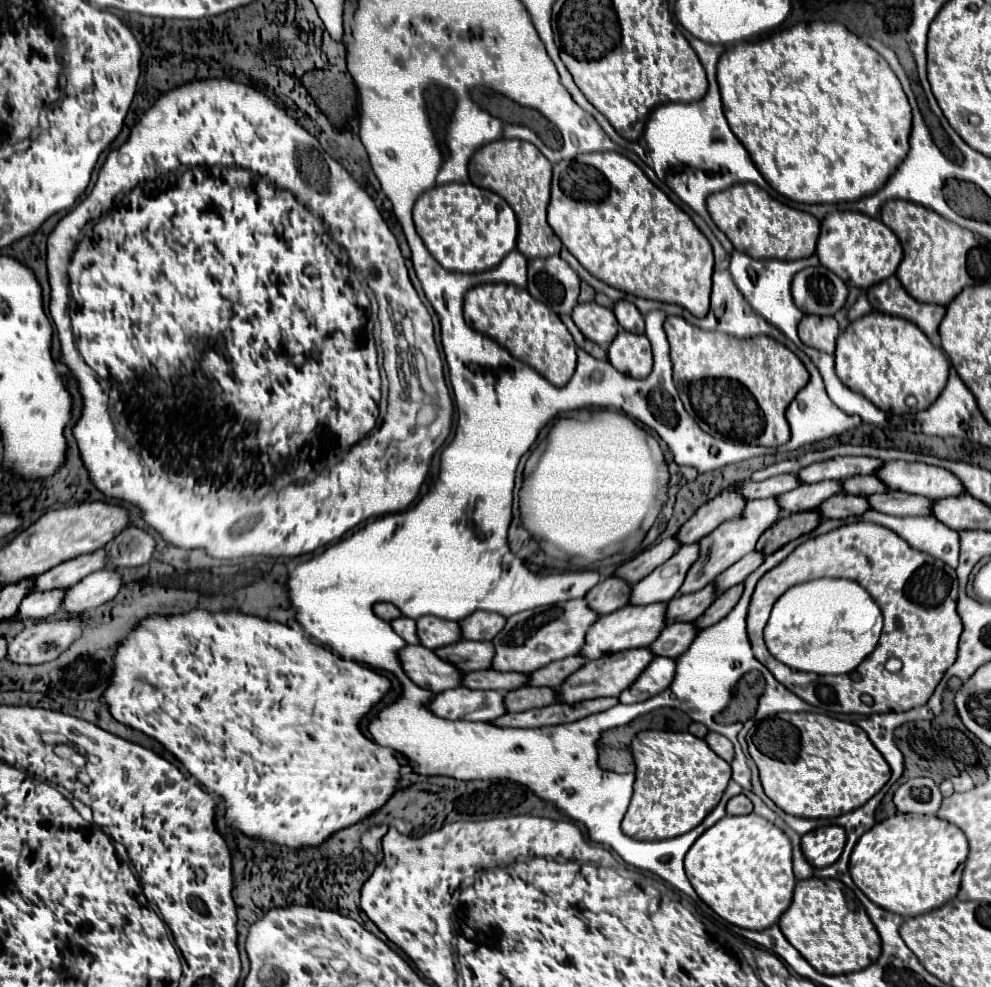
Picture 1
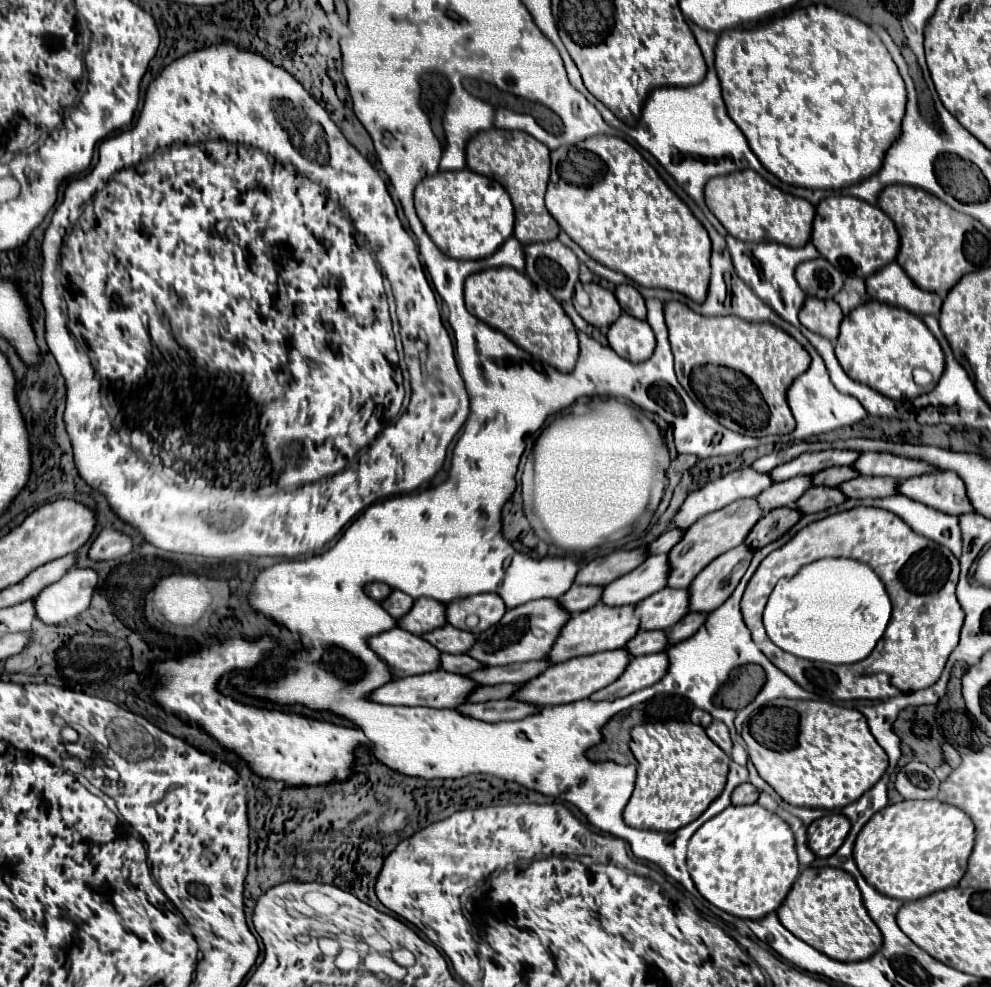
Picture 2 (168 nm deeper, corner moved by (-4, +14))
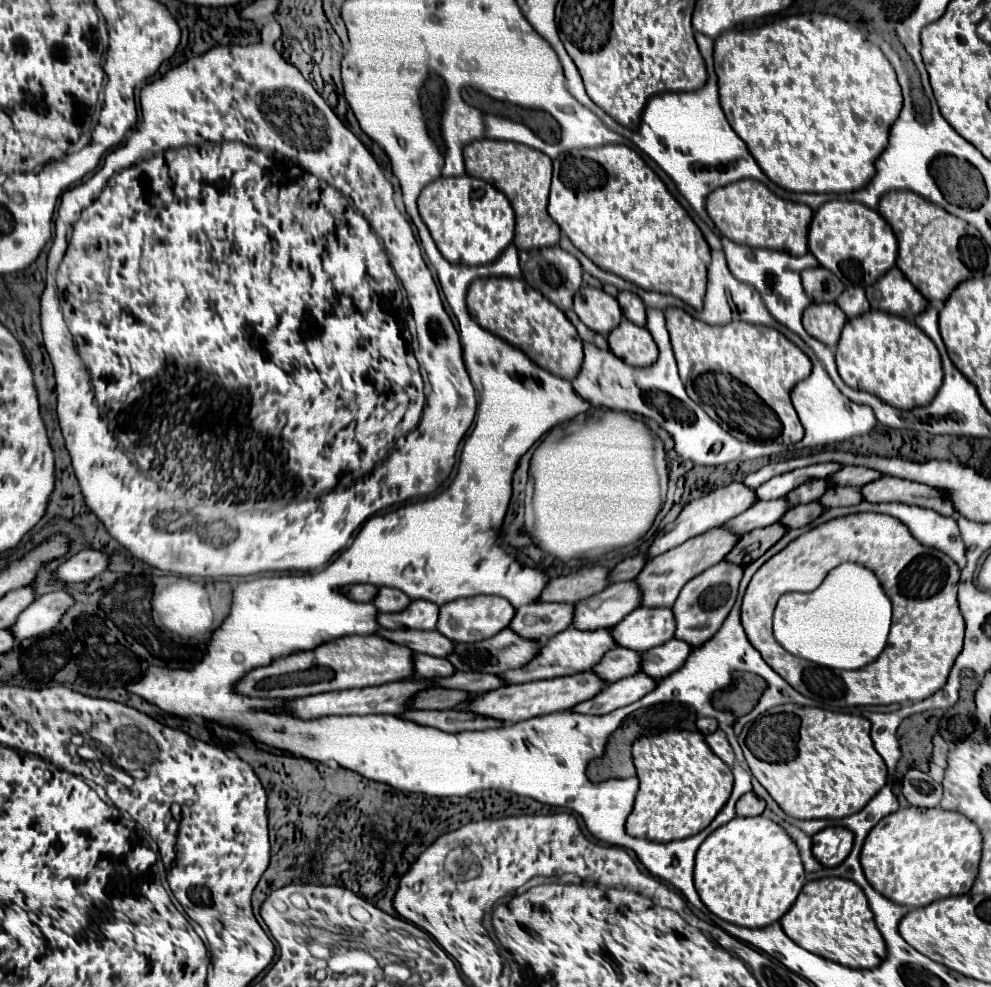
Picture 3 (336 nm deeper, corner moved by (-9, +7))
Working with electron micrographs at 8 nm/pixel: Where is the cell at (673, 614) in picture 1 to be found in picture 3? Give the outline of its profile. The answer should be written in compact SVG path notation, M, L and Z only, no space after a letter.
M636 608L612 628L612 636L624 648L646 652L674 638L676 620L672 608Z

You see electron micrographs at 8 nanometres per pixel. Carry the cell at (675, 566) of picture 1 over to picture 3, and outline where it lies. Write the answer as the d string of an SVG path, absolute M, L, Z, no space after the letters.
M636 580L616 582L576 604L574 626L582 630L612 628L642 604L642 592Z

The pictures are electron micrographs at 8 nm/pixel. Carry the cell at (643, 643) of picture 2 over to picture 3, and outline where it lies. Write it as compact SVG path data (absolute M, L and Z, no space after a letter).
M614 646L606 656L600 660L600 664L594 666L594 672L602 676L606 682L614 682L626 676L632 676L642 666L642 652L628 650L622 646Z

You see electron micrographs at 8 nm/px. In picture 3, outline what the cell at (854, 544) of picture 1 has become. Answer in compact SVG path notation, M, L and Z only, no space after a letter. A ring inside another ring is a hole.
M876 512L850 514L850 516L842 516L842 518L834 518L834 520L830 520L830 522L824 522L824 524L820 524L820 526L812 528L810 532L802 534L800 538L796 538L794 542L790 542L782 552L778 552L776 556L772 556L772 558L770 558L770 560L768 560L768 562L766 562L766 564L754 574L754 578L750 580L748 590L746 590L746 594L744 594L744 600L742 600L742 626L744 626L744 630L746 630L746 636L748 636L750 644L754 644L754 648L762 654L762 658L768 662L768 666L770 666L772 670L776 670L776 672L778 672L778 674L780 674L780 676L782 676L792 688L796 688L800 694L806 694L808 698L816 700L822 708L828 708L828 710L840 710L840 708L842 708L842 702L844 702L846 706L877 706L894 704L894 702L903 705L908 704L908 702L918 702L918 700L924 700L924 698L932 696L934 692L938 692L938 690L946 684L948 674L950 674L950 668L952 668L956 656L962 652L962 640L964 640L964 618L962 618L962 614L960 614L958 600L956 600L956 594L958 594L958 582L960 582L960 568L956 566L956 562L954 562L950 556L946 556L944 552L940 552L940 550L936 550L936 548L928 548L928 546L920 544L918 540L914 540L914 536L908 532L908 528L906 528L898 518L892 518L892 516L886 516L886 514L876 514ZM842 562L856 562L856 564L862 564L862 566L866 566L866 568L870 568L870 570L878 576L878 580L880 580L880 584L882 584L886 596L888 596L890 602L892 602L892 610L894 610L894 614L892 614L892 628L890 628L890 636L888 636L888 644L886 644L882 656L880 656L878 660L874 660L874 664L868 664L866 668L860 668L860 670L854 670L854 672L834 672L834 670L830 670L830 668L822 668L822 666L818 666L818 664L812 666L810 662L798 660L796 656L790 656L790 654L788 654L788 652L786 652L786 650L774 640L774 636L772 636L772 612L774 612L774 606L776 606L778 598L780 598L782 594L786 594L786 592L810 592L810 590L818 588L818 584L824 580L824 576L826 576L832 568L836 568L838 564L842 564Z

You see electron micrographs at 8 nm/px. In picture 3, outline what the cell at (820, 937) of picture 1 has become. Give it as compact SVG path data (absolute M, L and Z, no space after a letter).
M820 878L806 882L780 924L786 936L804 950L848 968L876 968L886 958L886 944L874 924L868 900L852 880Z

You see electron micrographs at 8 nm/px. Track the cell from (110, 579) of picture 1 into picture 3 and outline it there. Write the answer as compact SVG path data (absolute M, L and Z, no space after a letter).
M64 590L44 594L34 600L16 620L16 624L10 628L16 632L16 638L34 638L40 636L52 628L56 628L64 614L74 606L74 596L70 596Z

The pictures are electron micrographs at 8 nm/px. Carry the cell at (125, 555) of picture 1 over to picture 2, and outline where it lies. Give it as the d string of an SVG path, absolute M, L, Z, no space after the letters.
M103 529L91 543L87 557L91 561L109 561L109 559L119 559L129 551L131 551L131 539L127 535L115 529Z

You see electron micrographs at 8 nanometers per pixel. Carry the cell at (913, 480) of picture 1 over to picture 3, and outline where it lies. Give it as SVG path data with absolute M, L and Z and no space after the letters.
M844 466L840 472L836 472L834 476L830 476L828 480L832 480L832 484L836 486L854 486L862 488L865 484L870 484L874 480L882 478L882 472L876 472L872 468L864 468L864 466Z

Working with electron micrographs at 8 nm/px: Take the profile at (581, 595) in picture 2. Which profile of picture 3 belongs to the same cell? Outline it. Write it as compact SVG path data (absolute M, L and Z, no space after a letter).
M536 602L526 608L518 608L510 628L526 638L548 640L558 632L566 630L574 622L574 604L554 604L554 602Z

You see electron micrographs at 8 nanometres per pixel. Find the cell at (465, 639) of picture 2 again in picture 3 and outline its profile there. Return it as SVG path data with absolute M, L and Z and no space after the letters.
M380 630L378 632L380 636L388 638L388 640L394 640L398 644L408 644L414 652L420 652L420 654L430 654L430 656L440 656L440 658L446 658L448 654L446 652L454 652L454 642L448 640L444 634L440 632L388 632L388 630Z

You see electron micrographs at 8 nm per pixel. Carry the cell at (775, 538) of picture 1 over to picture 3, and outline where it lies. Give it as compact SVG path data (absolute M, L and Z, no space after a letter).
M776 522L772 526L766 526L762 530L748 532L740 538L740 544L734 548L734 552L730 552L730 556L726 556L726 560L734 562L734 564L740 564L740 566L746 566L746 564L758 560L784 534L786 534L786 528L780 522Z

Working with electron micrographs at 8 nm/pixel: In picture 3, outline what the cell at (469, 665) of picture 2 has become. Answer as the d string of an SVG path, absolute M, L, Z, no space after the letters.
M416 654L414 662L416 662L416 674L426 678L450 678L456 672L456 668L446 658Z

